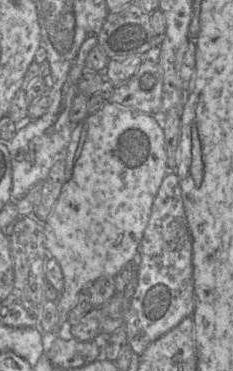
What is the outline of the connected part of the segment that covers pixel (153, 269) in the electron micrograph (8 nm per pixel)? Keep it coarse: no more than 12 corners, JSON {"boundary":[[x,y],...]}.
{"boundary":[[178,176],[153,201],[124,325],[142,355],[194,311]]}

